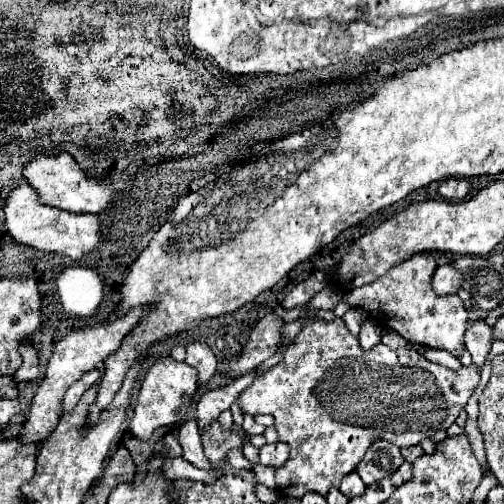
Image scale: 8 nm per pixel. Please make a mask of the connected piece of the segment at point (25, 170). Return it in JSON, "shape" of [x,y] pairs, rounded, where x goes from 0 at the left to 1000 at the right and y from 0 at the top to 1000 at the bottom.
{"shape":[[[135,304],[60,312],[44,331],[44,347],[52,363],[63,367],[63,375],[71,375],[75,399],[99,411],[115,411],[143,423],[202,423],[218,403],[222,359],[214,351],[175,355],[171,343],[155,331],[155,323]]]}

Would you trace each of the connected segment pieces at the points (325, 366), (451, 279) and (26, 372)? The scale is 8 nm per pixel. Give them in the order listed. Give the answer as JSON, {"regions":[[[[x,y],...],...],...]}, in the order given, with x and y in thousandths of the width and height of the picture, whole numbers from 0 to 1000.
{"regions":[[[[663,633],[659,641],[611,637],[563,696],[556,720],[520,748],[508,748],[472,788],[472,800],[484,819],[544,823],[556,875],[575,883],[571,915],[548,935],[548,970],[560,986],[595,990],[611,974],[647,982],[655,966],[671,966],[690,938],[706,935],[730,883],[750,871],[778,875],[790,887],[813,887],[861,867],[873,851],[889,851],[925,808],[948,756],[952,732],[944,724],[893,736],[841,712],[825,692],[794,688],[778,696],[758,681],[722,696],[679,633]]],[[[877,526],[865,534],[857,550],[857,569],[869,585],[889,585],[889,581],[909,581],[921,562],[921,546],[901,534],[897,526]]],[[[48,677],[40,681],[40,704],[44,704],[44,724],[40,732],[28,740],[28,752],[32,756],[63,756],[75,748],[75,704],[71,704],[71,692]]]]}

